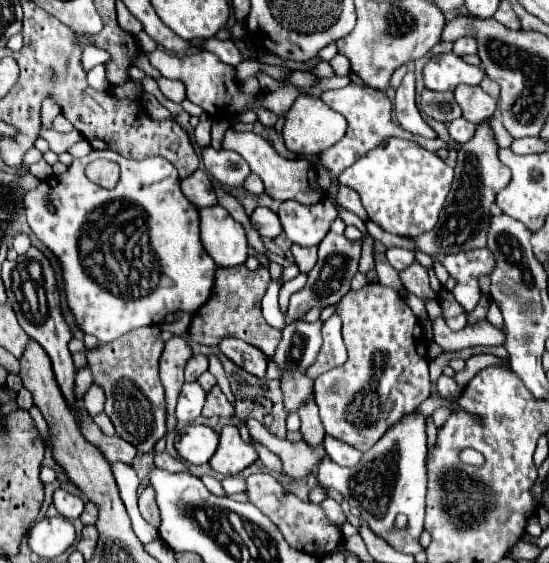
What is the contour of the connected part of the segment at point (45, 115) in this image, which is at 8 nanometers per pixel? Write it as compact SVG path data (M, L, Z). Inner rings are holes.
M47 97L47 99L43 101L43 107L41 107L41 121L43 121L43 127L45 127L45 129L47 129L47 127L51 127L51 125L49 125L49 123L51 123L51 119L53 119L55 115L59 115L59 113L61 113L59 103Z

